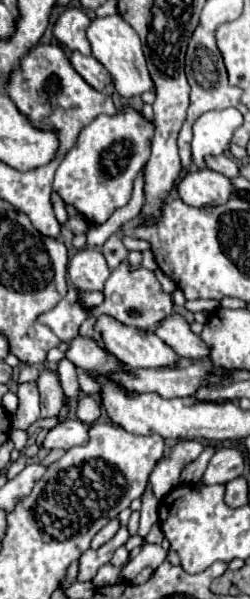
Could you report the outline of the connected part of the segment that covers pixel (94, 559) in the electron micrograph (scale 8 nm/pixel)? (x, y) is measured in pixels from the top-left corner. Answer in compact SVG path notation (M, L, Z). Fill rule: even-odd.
M123 526L123 528L119 528L119 532L117 532L105 546L101 546L99 550L91 550L91 548L89 548L89 550L79 558L79 576L77 576L77 578L79 578L81 582L91 582L91 580L95 578L97 570L111 560L113 552L115 552L119 546L123 546L123 544L127 542L127 538L129 538L129 532L127 532L127 526Z

